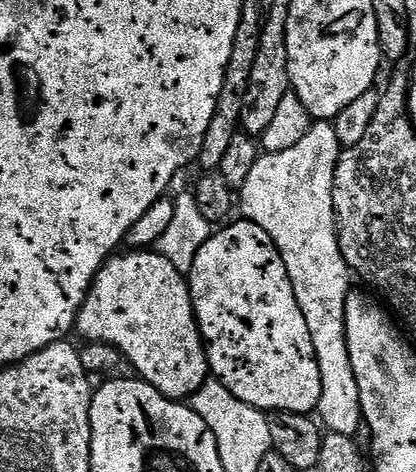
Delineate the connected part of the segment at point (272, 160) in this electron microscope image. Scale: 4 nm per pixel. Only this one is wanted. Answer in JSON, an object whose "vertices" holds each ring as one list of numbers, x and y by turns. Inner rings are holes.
{"vertices":[[314,120,307,135,303,135,303,139,295,143,295,147,287,147,287,151,274,153,262,152,258,156,255,167,251,167,251,175,247,175,247,183,243,183,239,190,239,213,244,220,254,221,267,231,267,235,271,235,287,267,287,275,291,279,299,311,303,311,303,319,307,319,307,331,311,331,311,343,315,347,319,363,321,394,316,412,321,413,320,424,328,432,356,438,357,432,362,432,363,418,359,403,359,383,355,383,355,371,351,371,345,330,345,304,351,292,351,271,341,254,336,231,337,216,333,213,335,167,342,152,343,146,339,143,339,135,335,135,332,121]]}

